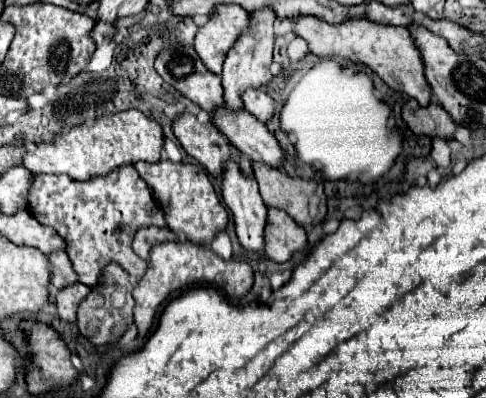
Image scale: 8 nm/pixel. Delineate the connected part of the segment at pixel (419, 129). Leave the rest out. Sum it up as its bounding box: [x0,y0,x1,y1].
[402,99,456,141]

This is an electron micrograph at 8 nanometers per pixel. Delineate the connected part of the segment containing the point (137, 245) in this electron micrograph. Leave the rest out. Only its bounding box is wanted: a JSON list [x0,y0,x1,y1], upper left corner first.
[134,227,178,259]

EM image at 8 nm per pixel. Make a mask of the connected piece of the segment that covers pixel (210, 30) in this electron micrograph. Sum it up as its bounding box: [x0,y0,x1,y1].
[194,5,248,75]

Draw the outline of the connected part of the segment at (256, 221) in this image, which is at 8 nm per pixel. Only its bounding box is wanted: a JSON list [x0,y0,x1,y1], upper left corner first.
[222,159,268,255]

